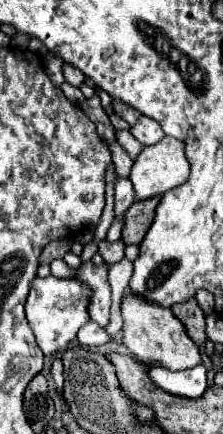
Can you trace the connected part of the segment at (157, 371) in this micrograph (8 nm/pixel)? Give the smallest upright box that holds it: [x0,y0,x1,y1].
[150,364,206,398]

